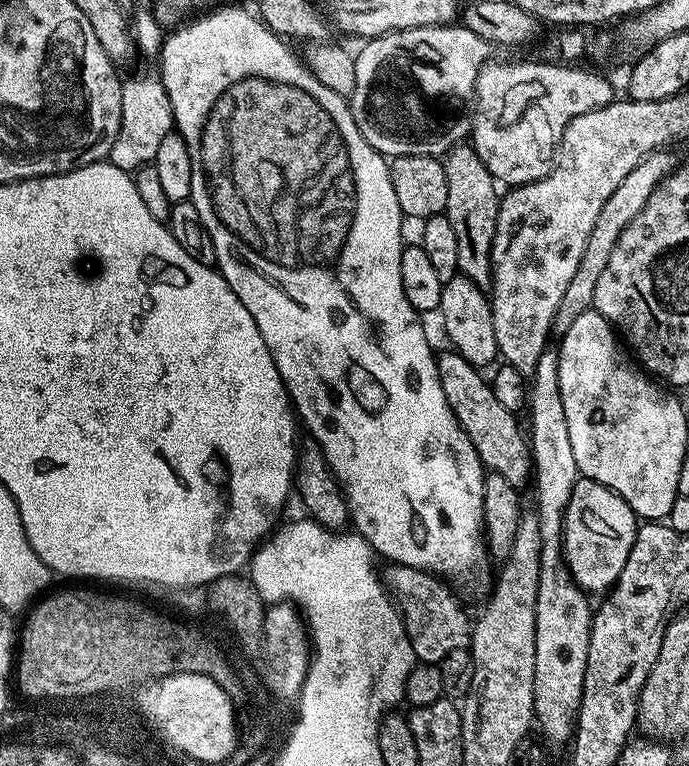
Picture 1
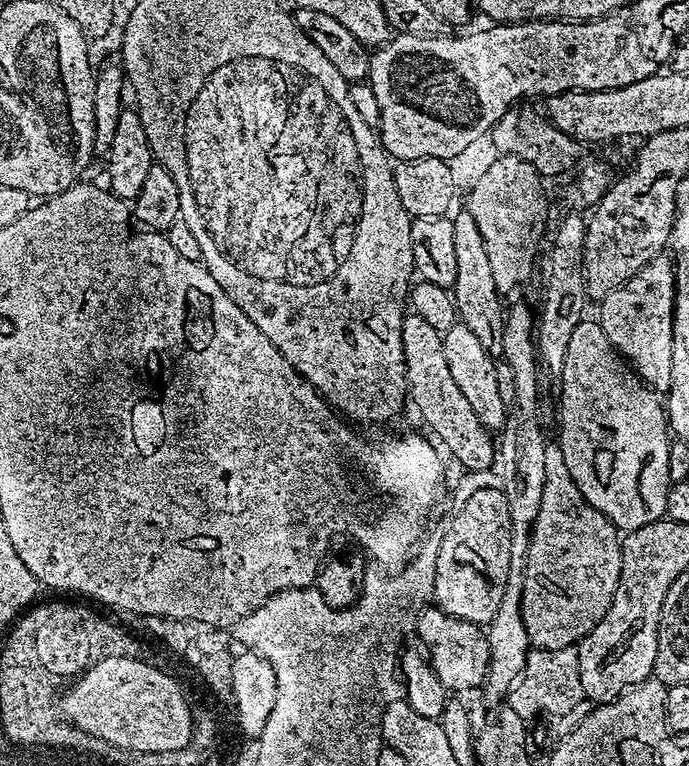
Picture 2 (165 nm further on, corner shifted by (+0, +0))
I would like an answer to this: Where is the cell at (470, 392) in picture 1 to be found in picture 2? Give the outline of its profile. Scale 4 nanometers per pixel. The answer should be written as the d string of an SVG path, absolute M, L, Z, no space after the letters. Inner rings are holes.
M408 314L404 317L402 326L402 344L404 346L404 365L408 370L408 391L411 403L416 403L416 408L420 411L420 416L432 427L431 435L435 437L441 445L448 447L448 452L464 468L469 468L472 472L484 472L492 463L498 460L498 444L493 433L488 428L480 424L478 414L470 407L470 401L464 397L462 390L454 383L454 377L450 375L450 366L446 363L446 346L441 329L430 326L426 318L415 314Z

